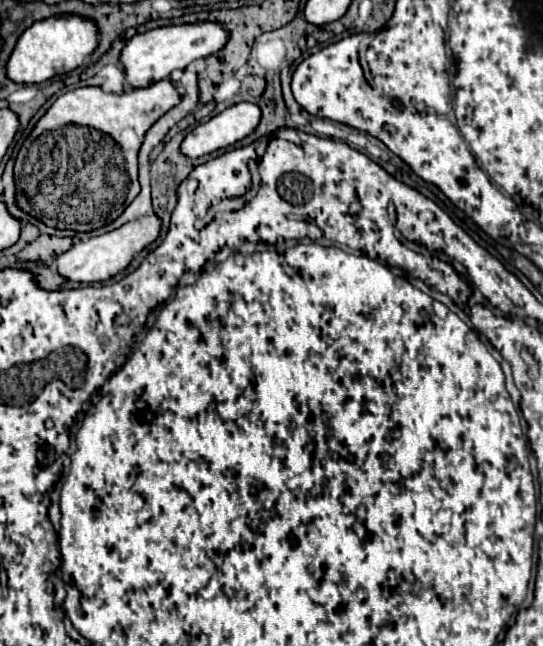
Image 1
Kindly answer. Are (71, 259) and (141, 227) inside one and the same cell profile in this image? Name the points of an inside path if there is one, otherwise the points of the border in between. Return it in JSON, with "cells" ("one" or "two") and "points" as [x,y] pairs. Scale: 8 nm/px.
{"cells":"one","points":[[106,243]]}

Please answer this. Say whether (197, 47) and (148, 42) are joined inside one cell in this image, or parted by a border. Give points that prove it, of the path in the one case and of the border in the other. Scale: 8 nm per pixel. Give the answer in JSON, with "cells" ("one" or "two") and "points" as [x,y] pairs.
{"cells":"one","points":[[196,48]]}

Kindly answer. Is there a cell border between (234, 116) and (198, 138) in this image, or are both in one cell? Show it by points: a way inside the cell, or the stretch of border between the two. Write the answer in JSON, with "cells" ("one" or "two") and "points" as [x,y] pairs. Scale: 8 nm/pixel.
{"cells":"one","points":[[217,135]]}

